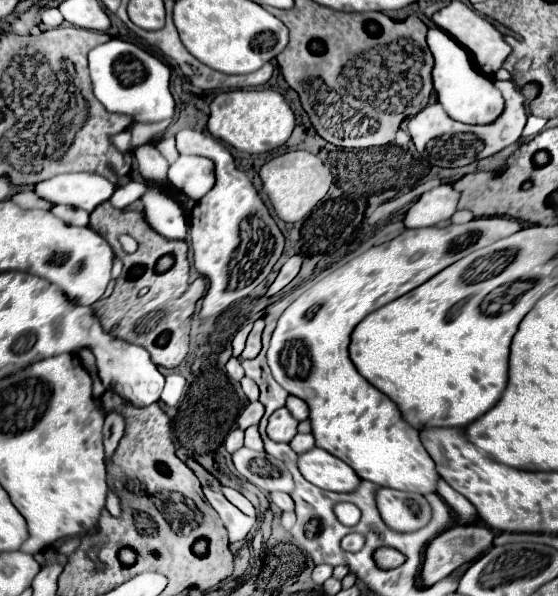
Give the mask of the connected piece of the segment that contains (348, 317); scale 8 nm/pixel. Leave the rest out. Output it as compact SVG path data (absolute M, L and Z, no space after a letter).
M490 216L490 218L474 218L466 224L448 224L444 228L422 228L422 230L406 230L390 242L372 246L364 254L356 256L348 264L336 268L322 280L318 280L312 288L308 288L302 296L298 296L278 318L278 324L270 338L270 348L266 352L266 362L272 372L272 378L292 396L302 398L310 408L312 434L316 438L316 446L332 452L336 458L344 460L362 480L374 482L378 486L414 492L414 494L432 494L436 492L436 484L440 474L436 470L434 460L422 446L418 438L418 430L412 428L400 414L398 406L380 390L376 390L368 380L364 380L354 364L348 358L348 344L354 326L366 318L370 312L382 308L384 304L404 296L406 292L418 288L434 274L454 264L462 256L470 252L470 248L484 248L504 236L510 236L524 228L522 222Z

